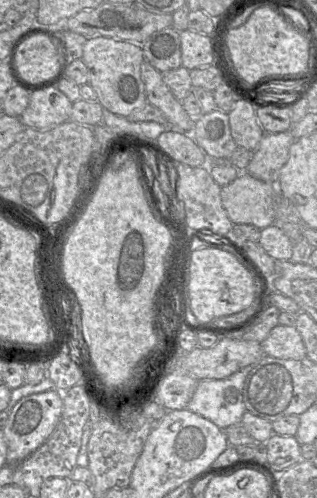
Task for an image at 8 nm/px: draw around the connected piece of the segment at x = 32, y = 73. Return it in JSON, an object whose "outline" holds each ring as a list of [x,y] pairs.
{"outline":[[[34,35],[18,48],[16,72],[21,80],[36,84],[54,76],[58,69],[55,49],[44,35]]]}

